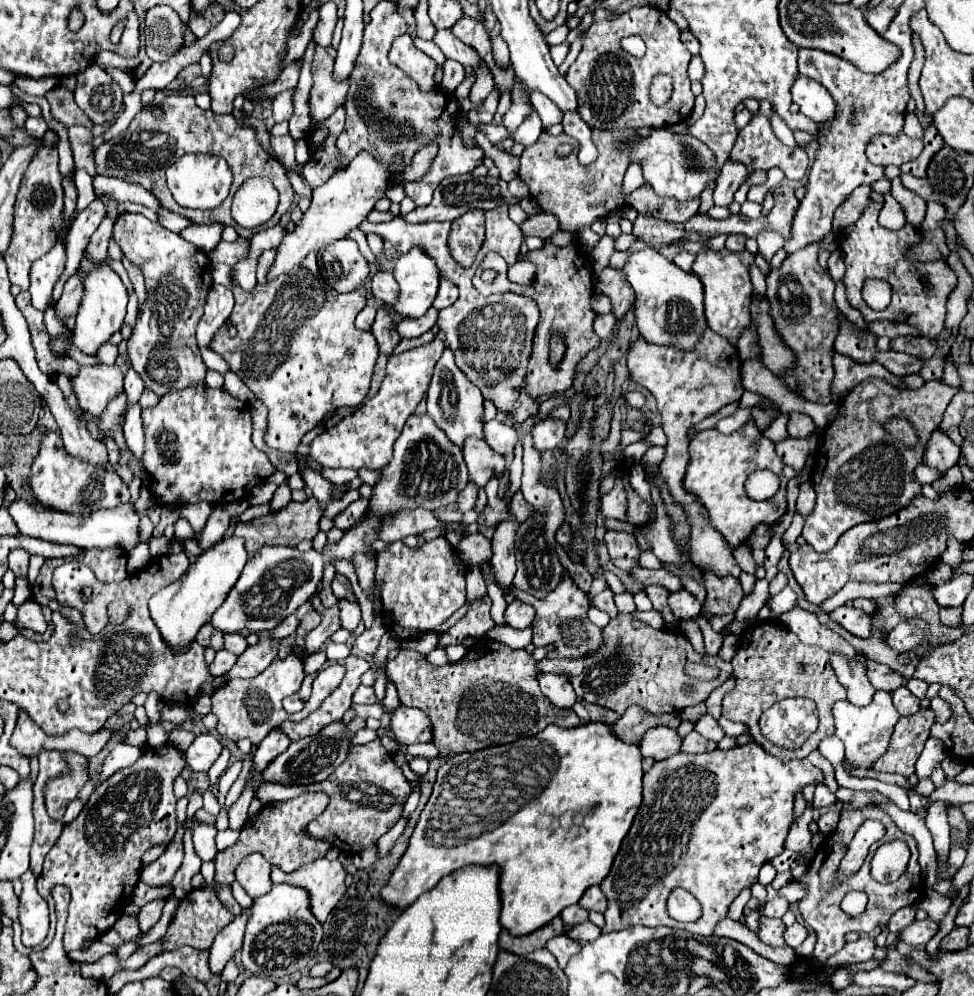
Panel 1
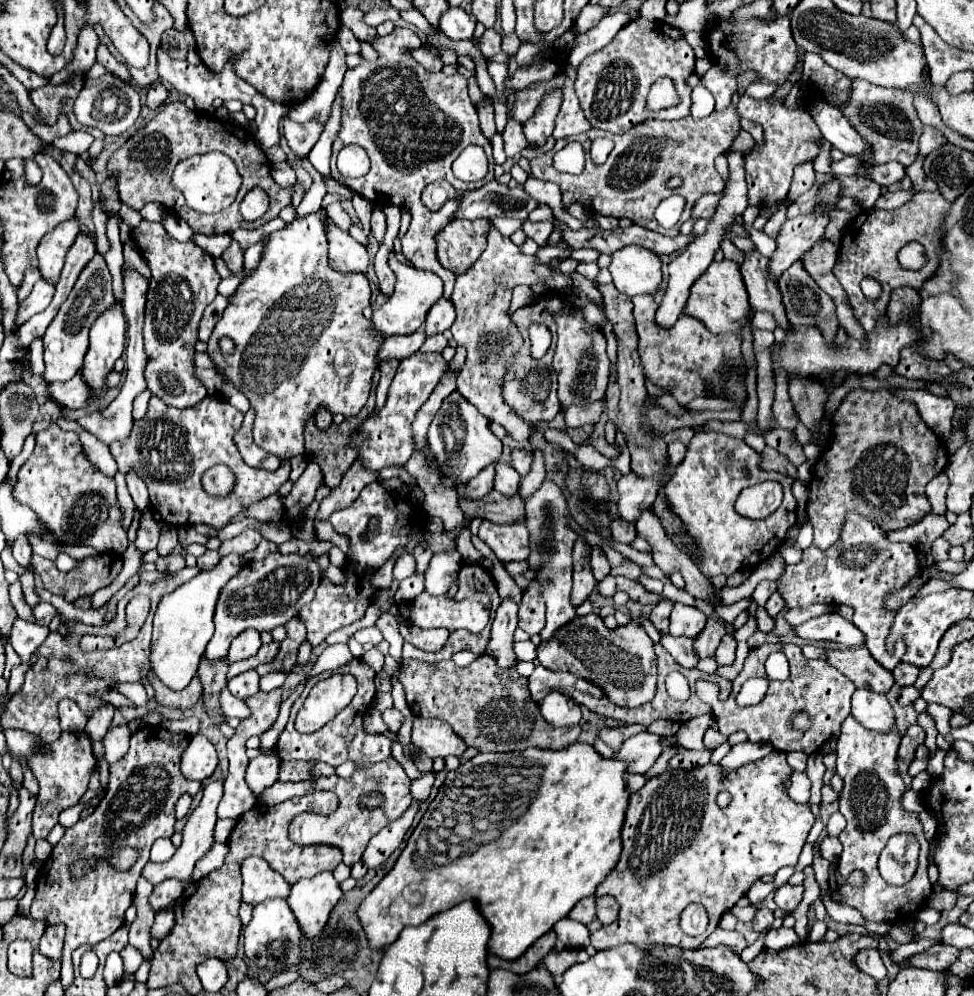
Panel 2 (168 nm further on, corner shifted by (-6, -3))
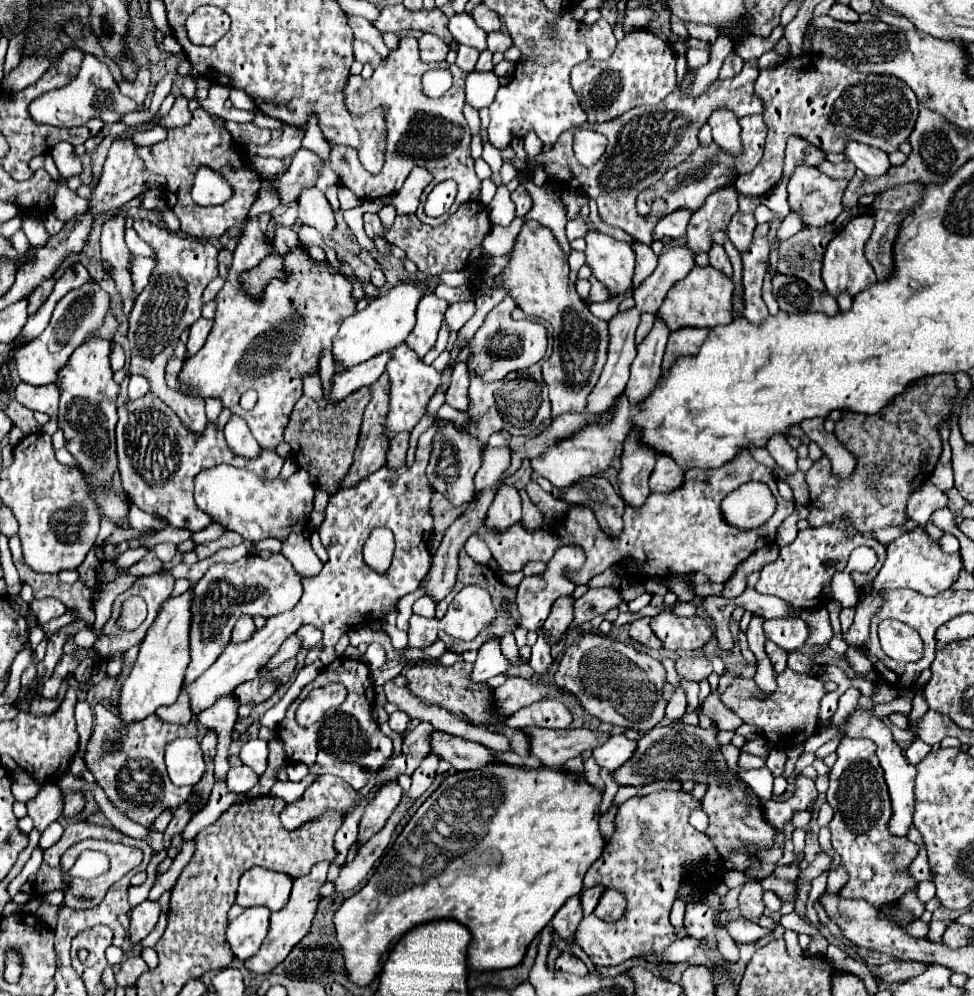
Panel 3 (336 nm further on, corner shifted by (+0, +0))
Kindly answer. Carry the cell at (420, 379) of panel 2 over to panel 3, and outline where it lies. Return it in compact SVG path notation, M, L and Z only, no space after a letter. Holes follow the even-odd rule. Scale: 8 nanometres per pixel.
M401 344L401 346L397 346L397 350L391 352L391 362L387 364L387 374L391 378L391 402L389 402L391 406L389 406L389 416L387 416L385 428L387 428L387 436L393 438L397 432L415 428L415 424L425 414L425 408L441 382L437 382L439 372L433 366L427 366L423 360L419 360L417 354L413 354L413 350L409 350L407 344Z

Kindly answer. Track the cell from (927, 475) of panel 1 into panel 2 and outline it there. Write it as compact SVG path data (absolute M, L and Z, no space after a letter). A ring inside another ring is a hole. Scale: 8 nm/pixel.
M945 473L935 475L935 479L931 479L927 483L927 497L931 501L931 507L935 513L943 515L945 513L945 491L949 487L949 479Z

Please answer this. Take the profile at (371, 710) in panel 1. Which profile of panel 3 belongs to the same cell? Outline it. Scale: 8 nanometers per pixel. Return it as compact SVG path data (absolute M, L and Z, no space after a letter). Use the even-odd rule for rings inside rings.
M395 712L389 716L389 726L391 730L395 730L397 734L403 734L407 730L407 724L411 722L411 716L405 712Z

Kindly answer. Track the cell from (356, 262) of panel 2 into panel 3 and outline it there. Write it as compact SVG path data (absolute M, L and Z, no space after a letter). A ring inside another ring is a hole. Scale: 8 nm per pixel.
M305 188L299 194L299 218L303 224L313 226L319 234L331 236L335 232L333 208L329 206L325 194L319 188Z

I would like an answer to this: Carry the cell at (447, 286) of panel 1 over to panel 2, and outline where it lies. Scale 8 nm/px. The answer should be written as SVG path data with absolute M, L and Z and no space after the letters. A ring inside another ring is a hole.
M441 297L427 313L427 321L425 321L425 333L427 335L435 335L435 333L443 333L445 329L451 327L451 323L455 321L455 305L451 299Z

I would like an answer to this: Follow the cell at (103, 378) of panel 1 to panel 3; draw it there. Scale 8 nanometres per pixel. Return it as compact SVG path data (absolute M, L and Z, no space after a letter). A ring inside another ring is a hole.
M17 384L13 390L13 400L19 402L21 406L37 412L45 412L47 416L55 418L57 416L57 406L59 406L59 392L57 386L31 386L31 384Z

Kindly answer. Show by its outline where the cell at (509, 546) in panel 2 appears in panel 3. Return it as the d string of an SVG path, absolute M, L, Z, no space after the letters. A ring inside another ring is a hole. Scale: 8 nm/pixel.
M743 450L733 462L717 470L687 470L683 486L675 492L651 494L639 508L625 506L625 526L617 538L605 536L593 516L593 510L585 506L571 506L565 518L561 522L555 522L553 532L543 528L529 532L519 522L503 534L487 532L485 526L479 530L479 534L489 544L499 570L507 574L523 570L523 566L531 560L549 562L549 558L553 558L553 554L561 546L577 544L585 552L587 560L581 570L565 572L565 576L577 586L587 584L593 576L605 572L609 566L615 566L621 560L637 562L637 570L633 572L637 580L663 580L669 574L675 576L703 572L711 582L727 582L743 560L747 560L755 550L771 546L775 542L777 526L793 512L793 506L793 502L787 502L779 496L773 472L767 470L763 464L755 462L753 456L747 450ZM751 480L769 486L777 500L777 510L771 516L771 520L765 522L765 526L755 528L755 532L741 532L723 520L719 504L729 492L737 490L741 484Z

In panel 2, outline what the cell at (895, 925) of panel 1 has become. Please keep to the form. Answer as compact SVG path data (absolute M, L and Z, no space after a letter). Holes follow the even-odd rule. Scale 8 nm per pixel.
M861 949L855 957L853 957L853 965L861 971L867 973L875 979L883 979L885 977L885 965L881 961L879 949Z

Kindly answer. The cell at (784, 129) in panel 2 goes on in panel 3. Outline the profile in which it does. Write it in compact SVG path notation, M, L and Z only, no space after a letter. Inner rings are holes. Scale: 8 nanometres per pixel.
M803 54L797 58L787 58L775 68L761 70L757 82L755 82L755 92L763 98L765 102L765 122L769 128L767 134L767 144L765 144L765 154L761 162L753 168L751 174L745 174L737 178L735 188L737 192L745 196L765 196L775 182L783 174L783 156L785 156L785 144L787 138L797 134L805 138L807 142L815 144L823 152L843 152L847 140L855 140L867 146L881 148L883 152L893 152L897 150L899 144L907 142L909 134L913 132L917 112L919 112L919 102L917 96L905 82L899 78L893 78L891 74L861 74L857 70L849 70L847 66L841 66L841 62L833 62L833 58L821 58L817 54Z

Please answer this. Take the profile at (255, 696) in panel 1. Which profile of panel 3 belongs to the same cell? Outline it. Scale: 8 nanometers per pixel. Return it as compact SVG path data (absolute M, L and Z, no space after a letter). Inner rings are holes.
M329 684L325 688L313 690L301 702L301 706L297 710L297 722L301 724L301 720L303 722L307 722L307 720L313 720L313 722L321 720L325 710L329 710L333 706L339 706L345 700L345 694L347 694L345 686L341 686L341 684Z

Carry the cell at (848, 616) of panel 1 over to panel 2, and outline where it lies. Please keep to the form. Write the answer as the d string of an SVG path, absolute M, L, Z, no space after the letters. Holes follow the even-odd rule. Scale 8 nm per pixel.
M827 613L827 615L815 617L795 629L803 639L837 641L845 647L863 645L863 633L859 633L859 629L853 621L843 619L839 613Z

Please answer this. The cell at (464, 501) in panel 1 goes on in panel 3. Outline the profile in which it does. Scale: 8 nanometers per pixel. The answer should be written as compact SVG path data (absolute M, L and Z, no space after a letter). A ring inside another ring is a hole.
M485 446L481 468L475 474L475 490L485 490L499 480L499 476L509 468L509 452L509 448Z

